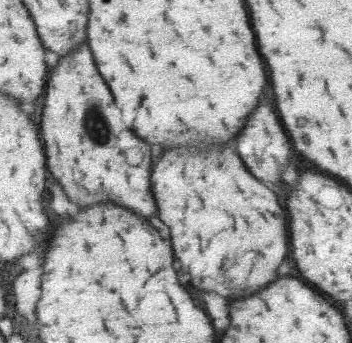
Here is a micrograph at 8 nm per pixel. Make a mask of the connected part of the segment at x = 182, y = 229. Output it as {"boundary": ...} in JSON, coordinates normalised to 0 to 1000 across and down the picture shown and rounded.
{"boundary":[[[622,429],[611,440],[582,440],[577,452],[560,434],[480,440],[457,475],[440,481],[435,534],[440,580],[457,609],[457,644],[486,662],[491,726],[514,761],[514,784],[543,802],[543,831],[560,848],[616,848],[656,878],[736,854],[719,843],[747,843],[793,813],[793,778],[815,755],[821,732],[815,627],[787,580],[787,563],[719,516],[685,458],[668,446],[668,429]]]}

